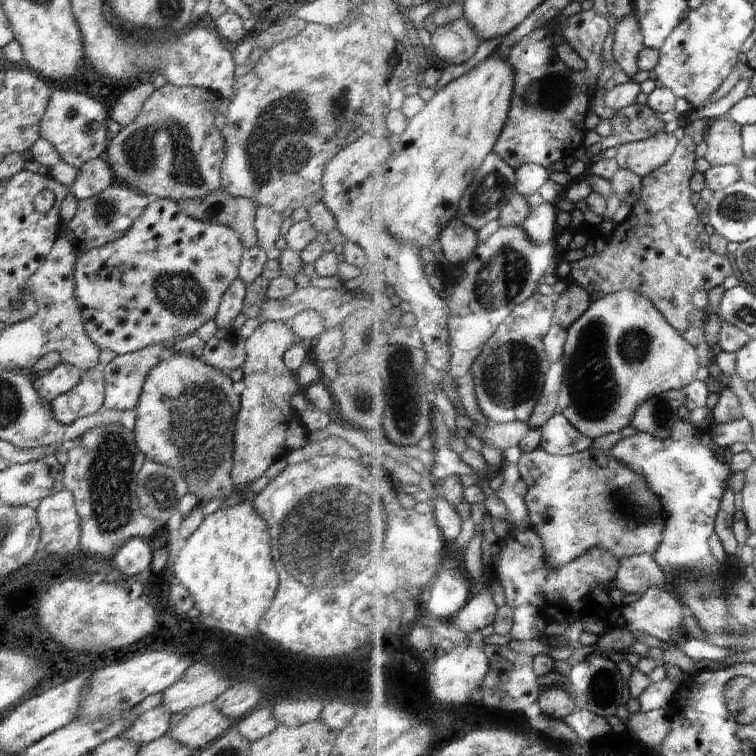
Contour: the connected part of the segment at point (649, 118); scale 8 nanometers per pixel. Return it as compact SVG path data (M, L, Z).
M634 103L619 110L611 119L613 133L619 137L619 146L645 141L666 130L666 123L649 105Z

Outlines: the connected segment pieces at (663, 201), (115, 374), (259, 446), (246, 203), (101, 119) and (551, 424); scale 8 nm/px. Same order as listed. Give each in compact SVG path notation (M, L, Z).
M698 119L685 126L686 136L680 141L678 150L661 169L644 179L644 192L638 206L624 224L612 234L612 244L604 254L586 258L572 264L572 276L576 282L586 286L594 298L606 298L606 294L618 294L622 290L640 290L674 322L688 342L698 347L703 364L710 344L702 330L698 330L690 316L696 306L692 302L695 290L706 284L709 292L718 284L724 284L736 270L727 255L712 250L712 235L708 234L706 214L692 204L692 180L698 160L698 144L707 140L712 119Z
M166 344L152 345L125 355L115 355L102 367L105 380L103 406L117 411L135 408L147 374L166 355Z
M261 320L260 326L245 340L246 358L240 368L245 389L239 396L241 405L233 434L235 447L231 479L234 484L251 484L264 476L275 460L312 442L298 412L290 405L290 398L303 392L303 388L283 361L285 352L299 340L289 322L266 320Z
M220 186L205 197L181 199L177 205L196 220L229 226L240 237L244 250L259 244L255 229L256 204L249 198L230 196Z
M53 85L48 106L39 124L39 133L42 139L50 141L66 164L79 169L86 161L104 156L109 139L109 123L107 110L96 99Z
M560 411L543 428L542 448L553 455L573 455L594 447L595 440L584 436Z

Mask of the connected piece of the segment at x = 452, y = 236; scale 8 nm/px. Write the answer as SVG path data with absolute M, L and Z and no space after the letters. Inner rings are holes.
M454 220L446 234L442 234L442 244L444 244L444 252L448 256L449 262L452 264L462 264L462 262L470 262L472 254L476 252L478 244L480 244L480 238L478 238L478 230L474 228L466 228L460 220ZM466 230L466 240L462 240L462 236L458 236L460 232Z

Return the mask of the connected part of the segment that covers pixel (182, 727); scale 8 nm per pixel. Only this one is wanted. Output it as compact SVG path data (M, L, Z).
M212 703L172 715L165 735L197 753L220 738L236 721L226 718Z

